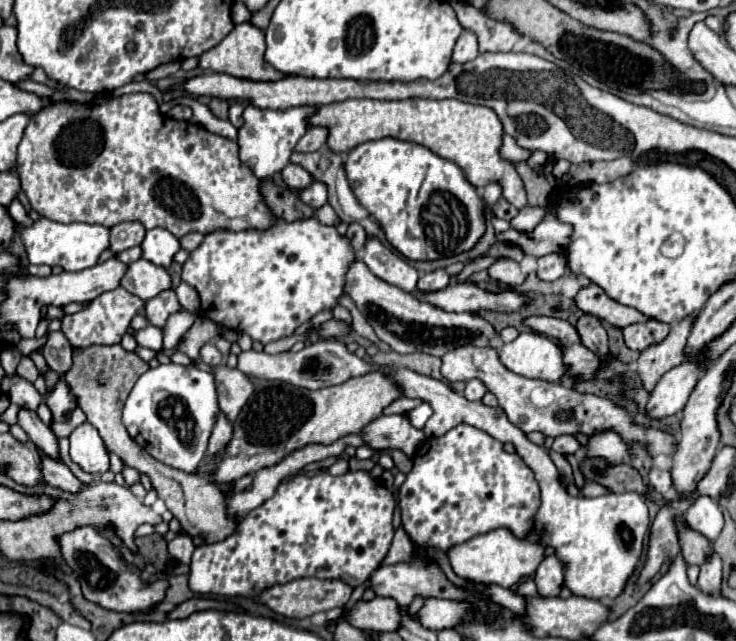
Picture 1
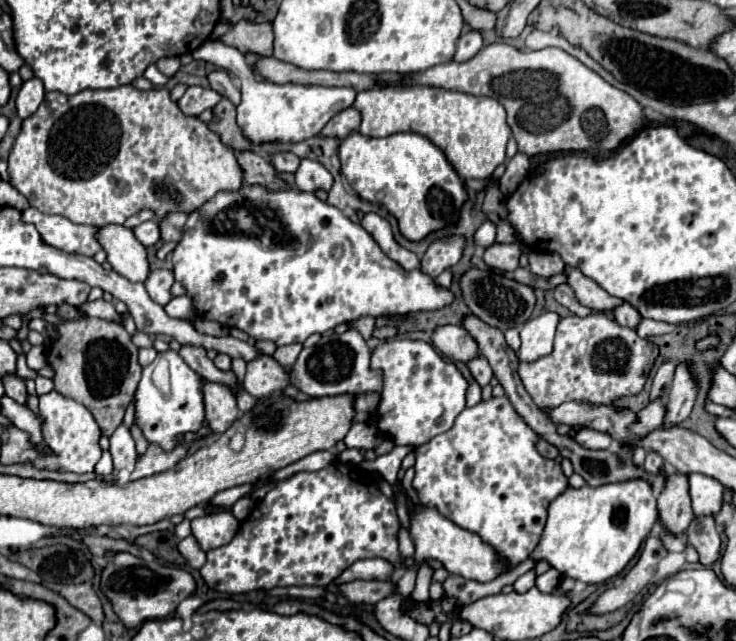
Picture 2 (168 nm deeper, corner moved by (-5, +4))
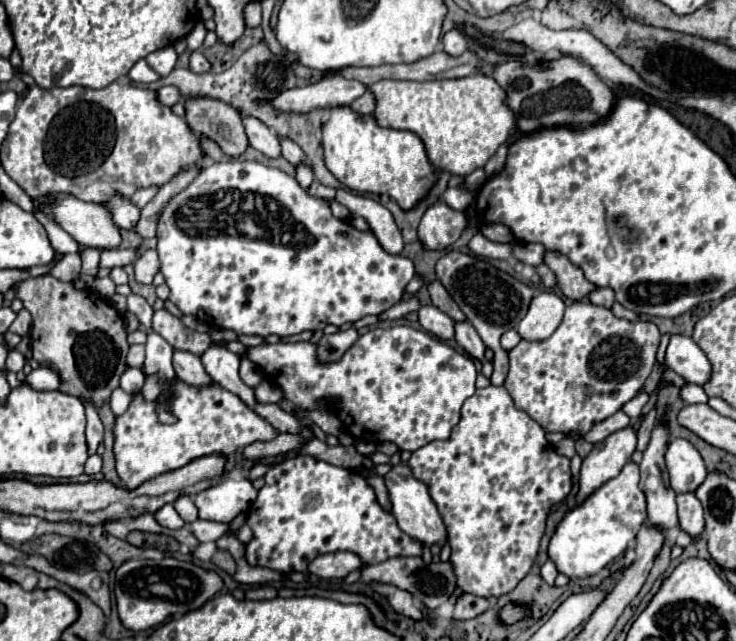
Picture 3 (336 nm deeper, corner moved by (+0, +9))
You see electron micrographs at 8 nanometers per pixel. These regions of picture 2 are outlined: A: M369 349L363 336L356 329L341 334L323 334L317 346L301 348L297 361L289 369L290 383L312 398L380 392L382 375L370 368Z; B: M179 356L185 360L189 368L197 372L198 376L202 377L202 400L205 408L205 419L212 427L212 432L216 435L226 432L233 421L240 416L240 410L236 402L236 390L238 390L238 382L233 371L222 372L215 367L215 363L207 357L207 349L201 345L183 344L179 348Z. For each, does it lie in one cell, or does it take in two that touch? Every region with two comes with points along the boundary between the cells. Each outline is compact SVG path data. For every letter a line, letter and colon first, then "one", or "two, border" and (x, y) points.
A: one
B: two, border (202, 378), (222, 381), (230, 387), (234, 394)

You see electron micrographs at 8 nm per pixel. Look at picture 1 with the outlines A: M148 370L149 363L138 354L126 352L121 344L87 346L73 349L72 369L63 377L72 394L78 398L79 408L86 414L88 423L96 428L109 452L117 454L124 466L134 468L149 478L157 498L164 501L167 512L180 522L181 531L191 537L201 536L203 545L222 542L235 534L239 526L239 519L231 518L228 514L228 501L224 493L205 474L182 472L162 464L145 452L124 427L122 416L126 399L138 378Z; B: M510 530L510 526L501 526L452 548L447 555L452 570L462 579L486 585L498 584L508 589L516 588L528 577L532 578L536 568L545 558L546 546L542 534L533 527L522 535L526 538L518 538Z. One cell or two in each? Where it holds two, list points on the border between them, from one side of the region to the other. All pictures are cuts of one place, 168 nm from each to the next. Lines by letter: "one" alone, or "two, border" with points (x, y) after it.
A: one
B: one

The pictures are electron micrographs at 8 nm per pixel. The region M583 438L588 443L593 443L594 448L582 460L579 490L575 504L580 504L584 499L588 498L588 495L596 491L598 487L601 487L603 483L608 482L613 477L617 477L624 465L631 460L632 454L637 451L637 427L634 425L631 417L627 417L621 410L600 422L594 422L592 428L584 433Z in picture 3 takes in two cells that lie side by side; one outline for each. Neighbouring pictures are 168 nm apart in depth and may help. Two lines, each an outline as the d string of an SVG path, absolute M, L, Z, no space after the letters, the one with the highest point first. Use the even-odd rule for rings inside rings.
M620 410L600 422L594 422L592 428L584 433L583 438L588 441L588 443L597 445L611 433L619 431L619 429L631 425L631 423L633 423L631 417L627 417L627 415Z
M631 423L594 445L582 460L575 504L580 504L603 483L617 477L624 465L631 460L632 454L637 451L637 442L637 427Z

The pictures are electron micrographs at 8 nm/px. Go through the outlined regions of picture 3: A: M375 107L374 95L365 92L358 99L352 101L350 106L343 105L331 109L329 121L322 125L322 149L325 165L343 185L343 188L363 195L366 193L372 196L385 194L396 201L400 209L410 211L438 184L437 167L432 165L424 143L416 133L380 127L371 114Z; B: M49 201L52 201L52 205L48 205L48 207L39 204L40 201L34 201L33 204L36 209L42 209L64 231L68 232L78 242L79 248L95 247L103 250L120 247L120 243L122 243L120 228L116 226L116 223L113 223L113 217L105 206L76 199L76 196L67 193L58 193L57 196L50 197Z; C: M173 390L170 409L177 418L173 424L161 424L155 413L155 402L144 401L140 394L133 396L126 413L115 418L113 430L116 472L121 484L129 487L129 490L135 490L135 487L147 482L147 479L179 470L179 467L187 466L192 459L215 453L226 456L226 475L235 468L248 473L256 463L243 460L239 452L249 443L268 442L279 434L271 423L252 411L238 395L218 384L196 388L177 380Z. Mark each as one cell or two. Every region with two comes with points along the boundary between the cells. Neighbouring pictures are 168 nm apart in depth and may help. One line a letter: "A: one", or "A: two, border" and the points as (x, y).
A: two, border (348, 106), (360, 114), (371, 114)
B: one
C: one

